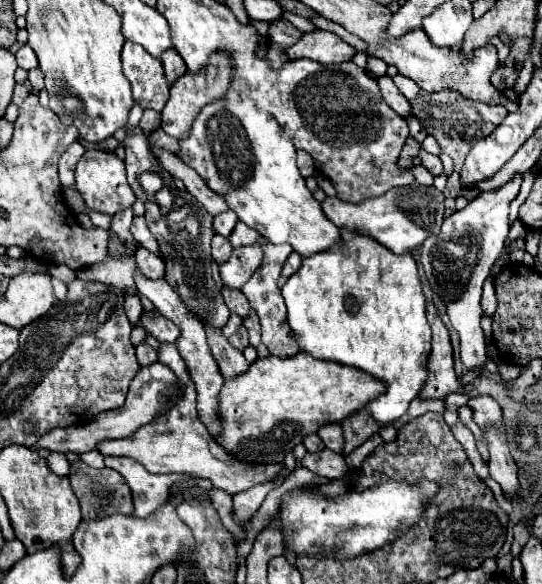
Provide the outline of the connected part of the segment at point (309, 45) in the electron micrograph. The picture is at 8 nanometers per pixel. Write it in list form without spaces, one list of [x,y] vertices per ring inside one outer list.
[[[312,31],[304,33],[294,45],[286,49],[288,59],[312,59],[318,63],[342,63],[352,59],[356,53],[354,47],[350,47],[346,41],[342,41],[338,35],[330,31]]]

